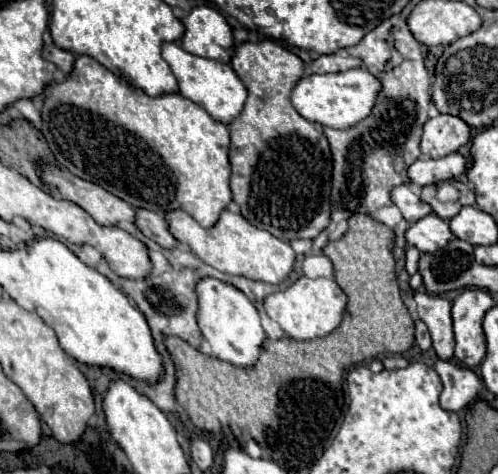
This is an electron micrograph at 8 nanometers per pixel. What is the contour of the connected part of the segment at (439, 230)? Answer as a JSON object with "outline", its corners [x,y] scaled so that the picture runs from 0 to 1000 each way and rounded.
{"outline":[[[873,449],[845,458],[841,466],[825,470],[813,487],[813,508],[849,534],[890,525],[906,500],[910,492],[902,483],[898,462],[886,462]]]}

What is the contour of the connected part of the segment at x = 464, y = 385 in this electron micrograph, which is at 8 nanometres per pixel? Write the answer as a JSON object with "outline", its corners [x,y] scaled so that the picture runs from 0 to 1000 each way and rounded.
{"outline":[[[882,757],[873,766],[873,783],[890,804],[886,859],[894,867],[926,867],[930,859],[938,859],[946,846],[958,842],[966,804],[946,778],[930,778],[910,770],[906,762]]]}

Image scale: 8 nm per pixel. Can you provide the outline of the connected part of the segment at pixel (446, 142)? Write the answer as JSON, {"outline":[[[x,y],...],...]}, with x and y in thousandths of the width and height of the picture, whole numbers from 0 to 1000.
{"outline":[[[882,238],[878,247],[861,251],[849,264],[841,310],[849,327],[861,327],[865,335],[886,335],[938,306],[942,293],[946,293],[946,272],[930,251]]]}

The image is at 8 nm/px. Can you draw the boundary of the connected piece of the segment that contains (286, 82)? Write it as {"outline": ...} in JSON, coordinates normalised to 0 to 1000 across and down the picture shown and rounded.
{"outline":[[[532,82],[532,86],[516,86],[516,91],[504,91],[504,86],[492,86],[492,91],[480,91],[480,95],[472,95],[472,112],[468,112],[468,120],[464,120],[464,133],[460,133],[464,141],[468,141],[468,150],[476,154],[476,162],[488,171],[488,179],[496,184],[496,192],[500,192],[500,205],[496,205],[496,213],[492,213],[492,226],[488,226],[488,234],[484,234],[484,243],[480,247],[472,247],[456,268],[460,268],[460,281],[464,281],[464,306],[460,306],[460,344],[464,344],[464,407],[468,407],[468,424],[484,437],[480,445],[484,445],[484,454],[504,470],[504,475],[512,475],[516,483],[532,483],[532,487],[540,487],[548,500],[556,500],[556,504],[572,504],[572,508],[588,508],[588,504],[629,504],[629,500],[637,500],[657,475],[661,475],[661,395],[665,395],[665,319],[661,319],[661,302],[657,302],[657,293],[653,293],[653,285],[629,264],[629,259],[620,259],[616,251],[608,251],[592,230],[588,230],[588,222],[584,222],[584,209],[580,209],[580,200],[584,200],[584,188],[588,188],[588,179],[608,162],[608,154],[612,154],[612,146],[608,146],[608,129],[592,116],[592,112],[584,112],[584,108],[576,108],[572,99],[564,99],[564,95],[556,95],[552,86],[544,86],[544,82]]]}

